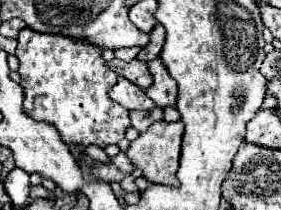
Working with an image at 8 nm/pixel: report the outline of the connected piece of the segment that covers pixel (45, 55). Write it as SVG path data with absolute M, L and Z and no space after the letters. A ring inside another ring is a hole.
M30 27L18 33L16 57L20 61L18 73L22 77L26 113L38 121L52 123L74 157L92 143L98 147L118 143L124 139L126 127L130 127L128 109L108 97L108 89L116 83L118 75L106 65L102 51L100 45L86 39L38 33ZM72 143L80 145L80 149L72 147Z

